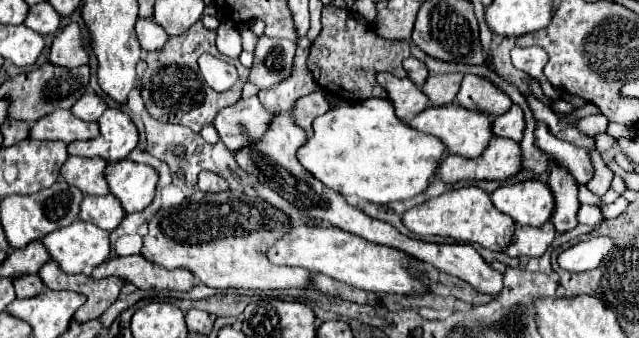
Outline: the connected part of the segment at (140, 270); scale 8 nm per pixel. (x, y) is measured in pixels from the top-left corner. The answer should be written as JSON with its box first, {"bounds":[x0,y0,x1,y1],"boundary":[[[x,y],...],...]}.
{"bounds":[90,254,194,292],"boundary":[[[142,254],[112,258],[112,260],[104,262],[102,266],[96,266],[90,276],[92,278],[116,276],[116,278],[122,278],[122,280],[126,280],[126,282],[134,284],[136,288],[142,288],[142,290],[154,288],[154,290],[180,290],[180,292],[186,292],[194,286],[192,284],[194,276],[188,270],[184,270],[184,268],[166,270],[158,264],[152,264]]]}

